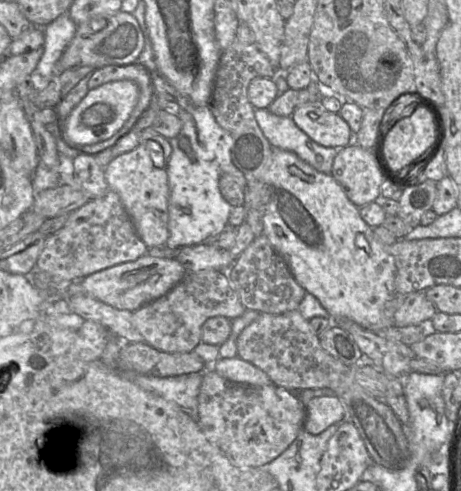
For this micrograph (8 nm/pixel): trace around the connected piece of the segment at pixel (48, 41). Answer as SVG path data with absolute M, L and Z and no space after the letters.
M64 13L42 29L45 37L44 50L35 77L38 81L47 81L54 79L55 65L74 38L77 25L68 13Z

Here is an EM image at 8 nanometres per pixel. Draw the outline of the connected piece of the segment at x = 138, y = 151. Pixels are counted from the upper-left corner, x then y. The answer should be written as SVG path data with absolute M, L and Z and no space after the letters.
M149 127L141 132L137 147L115 157L104 168L109 189L119 195L137 234L149 249L164 246L169 238L169 182L166 169L171 153L169 140Z

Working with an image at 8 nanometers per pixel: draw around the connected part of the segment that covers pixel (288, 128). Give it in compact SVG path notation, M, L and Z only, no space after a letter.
M260 108L255 109L255 119L263 134L274 148L293 152L317 171L325 174L331 173L338 149L325 147L313 141L295 124L291 116L277 116L272 114L268 108Z

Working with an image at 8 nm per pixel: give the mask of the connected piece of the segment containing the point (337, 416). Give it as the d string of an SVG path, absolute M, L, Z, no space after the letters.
M313 397L306 404L304 429L313 435L317 435L334 423L343 422L344 416L345 407L339 397Z

